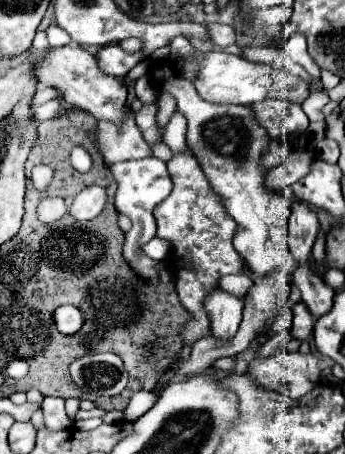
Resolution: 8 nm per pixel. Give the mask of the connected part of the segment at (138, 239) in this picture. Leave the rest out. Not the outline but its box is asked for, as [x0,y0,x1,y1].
[109,157,173,283]

